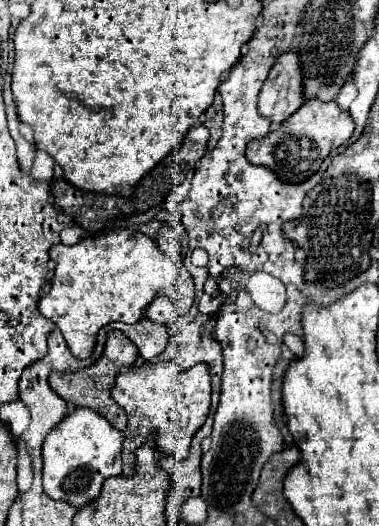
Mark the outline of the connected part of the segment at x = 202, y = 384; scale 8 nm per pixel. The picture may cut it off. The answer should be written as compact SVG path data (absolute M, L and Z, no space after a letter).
M157 363L157 365L141 365L133 369L123 369L111 389L111 397L117 405L123 407L127 413L127 429L125 429L125 443L123 443L123 475L133 475L135 465L135 451L145 441L145 427L157 435L157 449L165 455L175 455L179 461L187 459L191 439L195 431L203 425L211 405L211 381L207 365L199 363L185 373L173 375L171 363Z

